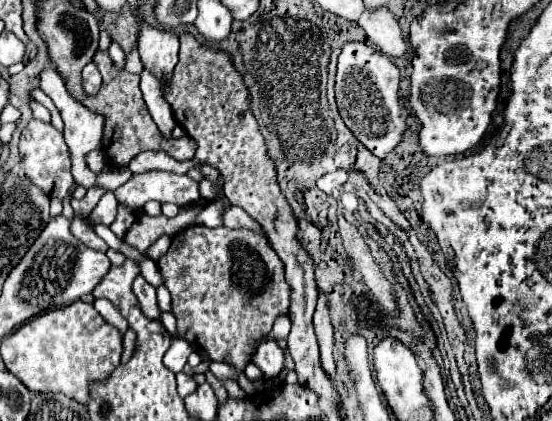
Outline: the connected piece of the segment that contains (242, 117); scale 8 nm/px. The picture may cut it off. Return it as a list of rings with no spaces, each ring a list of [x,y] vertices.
[[[182,33],[180,59],[176,63],[172,77],[164,77],[164,85],[166,85],[166,101],[174,109],[174,119],[180,121],[180,127],[198,143],[196,155],[191,160],[181,162],[164,151],[144,151],[130,161],[130,171],[144,173],[163,170],[183,175],[200,163],[220,171],[220,175],[226,179],[224,189],[230,203],[242,207],[254,221],[260,223],[274,251],[286,265],[286,279],[292,285],[292,305],[290,305],[292,331],[288,335],[288,353],[296,363],[298,383],[316,391],[332,405],[338,405],[340,395],[334,383],[326,377],[326,373],[320,367],[316,367],[320,351],[312,327],[312,315],[316,307],[314,261],[298,241],[298,219],[294,217],[290,203],[280,191],[274,161],[268,157],[266,141],[250,109],[250,93],[242,81],[242,75],[234,67],[228,53],[200,45],[194,39],[194,35]]]

